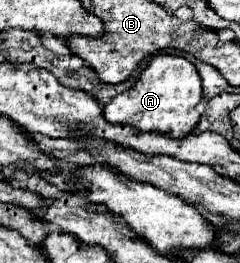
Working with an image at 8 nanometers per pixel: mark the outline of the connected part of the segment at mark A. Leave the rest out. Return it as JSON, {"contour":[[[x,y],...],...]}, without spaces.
{"contour":[[[156,55],[142,71],[132,89],[116,95],[104,105],[104,117],[116,125],[130,125],[142,133],[164,133],[170,137],[188,135],[198,119],[198,103],[202,101],[202,85],[196,67],[180,55]]]}

